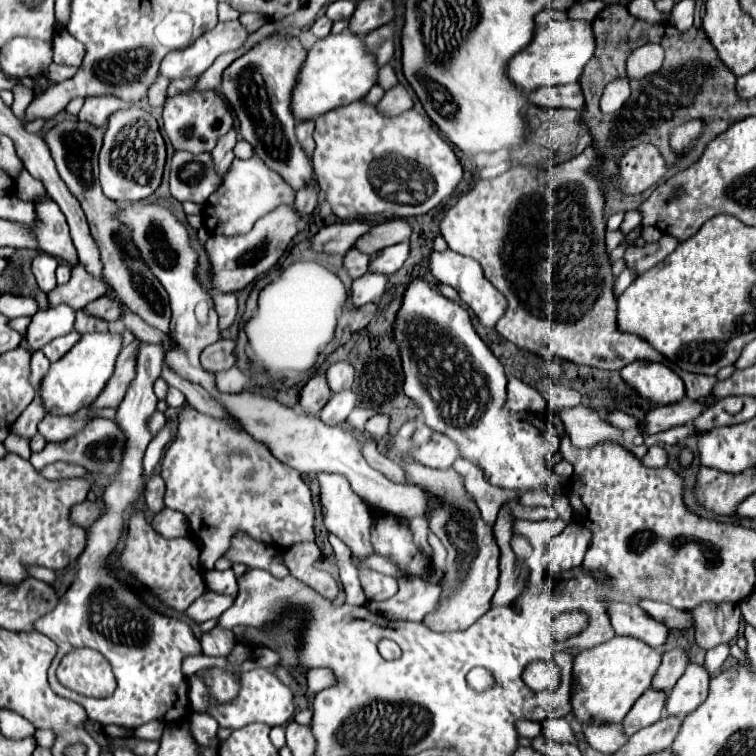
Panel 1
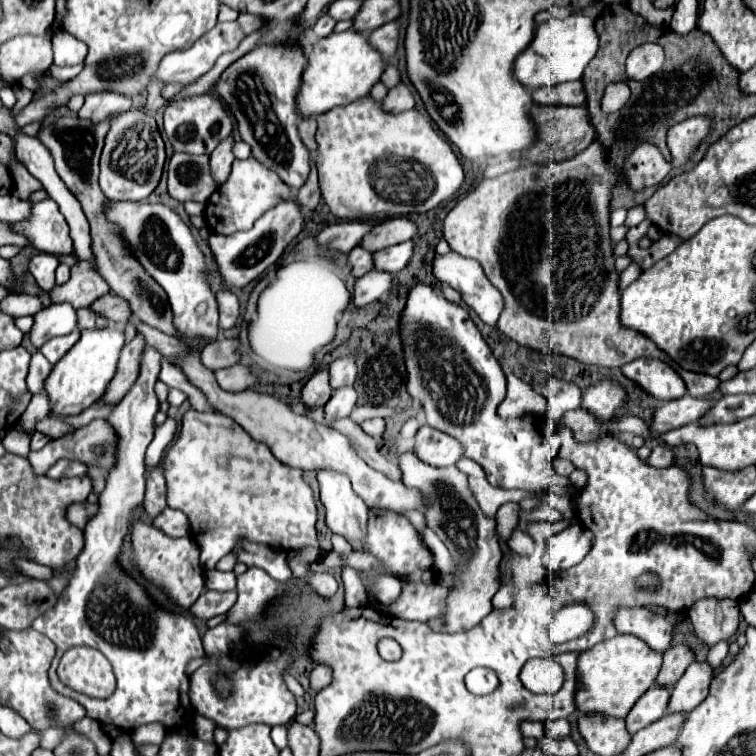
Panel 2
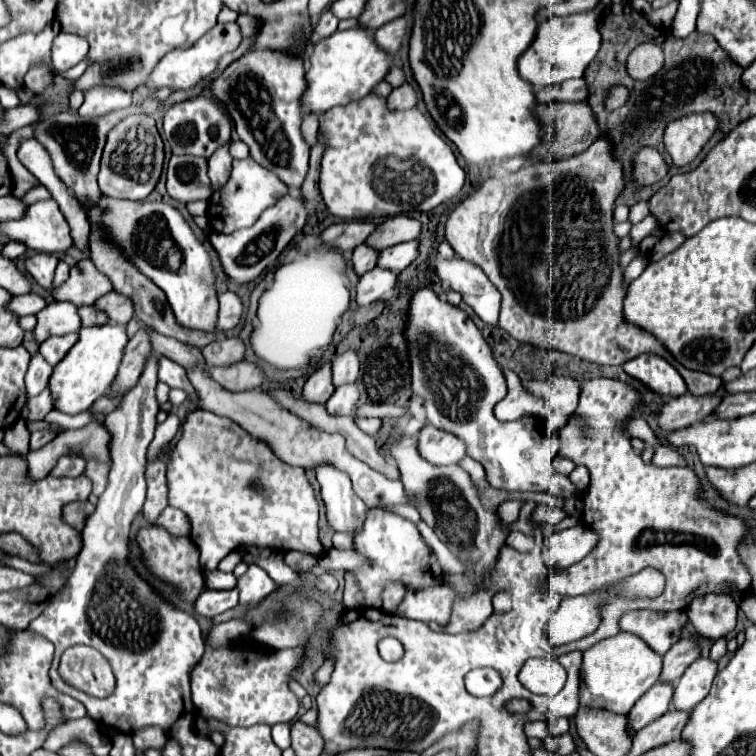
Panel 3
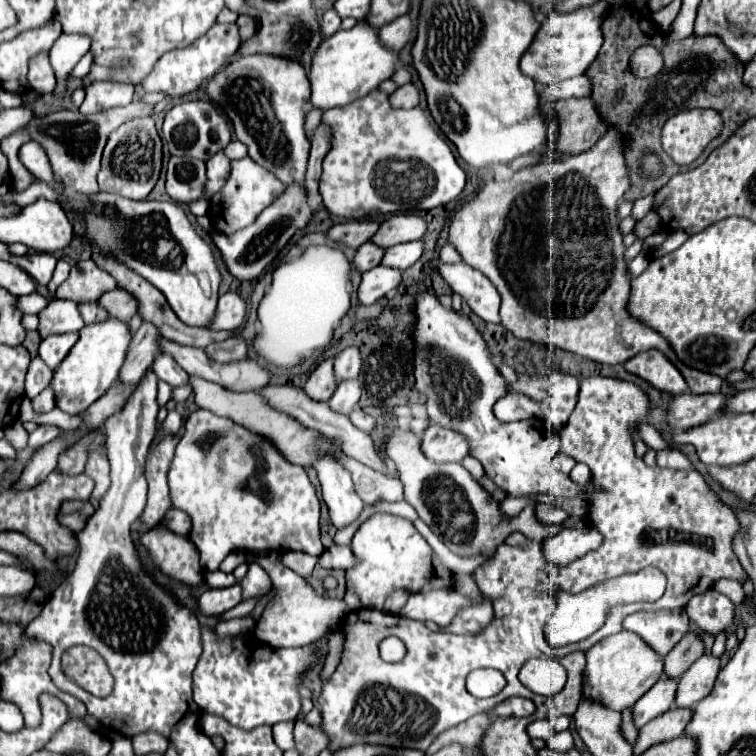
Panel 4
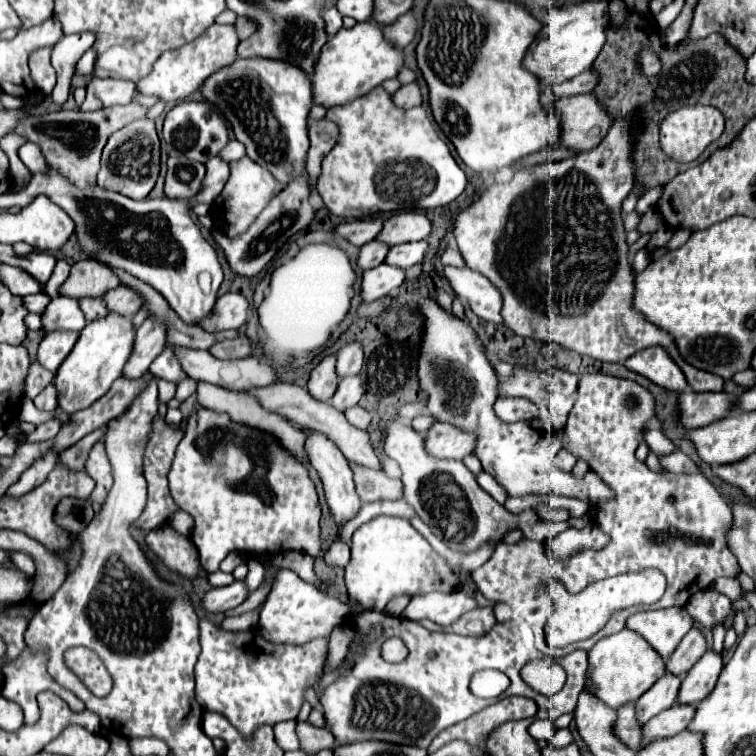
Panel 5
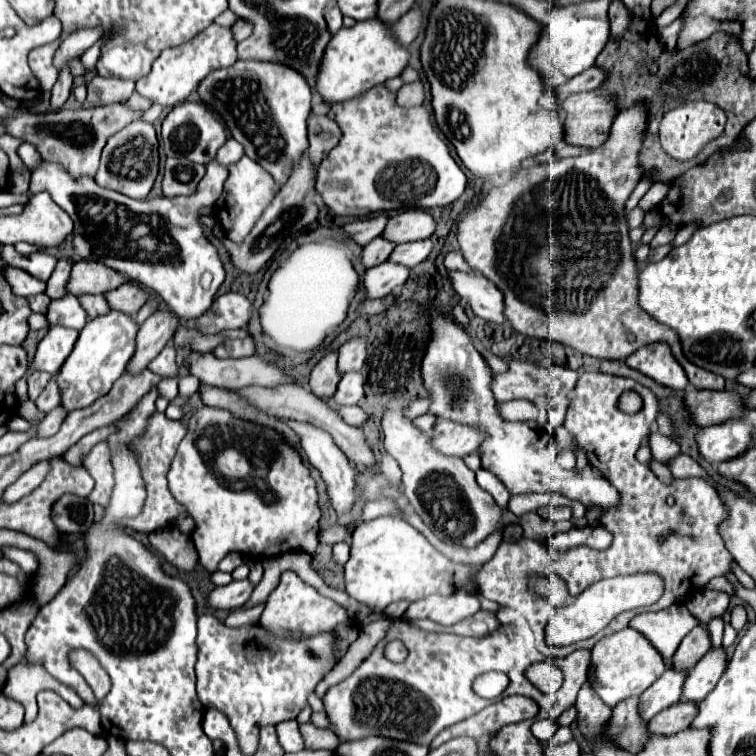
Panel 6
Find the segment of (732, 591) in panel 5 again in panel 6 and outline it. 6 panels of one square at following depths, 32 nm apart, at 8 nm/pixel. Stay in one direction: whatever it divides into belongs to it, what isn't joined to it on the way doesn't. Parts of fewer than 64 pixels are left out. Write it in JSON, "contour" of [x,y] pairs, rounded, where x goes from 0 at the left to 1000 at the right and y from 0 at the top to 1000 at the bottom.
{"contour":[[[950,762],[950,765],[942,765],[937,772],[934,772],[935,779],[943,779],[948,782],[960,783],[966,788],[972,787],[971,776],[967,770],[963,770],[958,762]]]}

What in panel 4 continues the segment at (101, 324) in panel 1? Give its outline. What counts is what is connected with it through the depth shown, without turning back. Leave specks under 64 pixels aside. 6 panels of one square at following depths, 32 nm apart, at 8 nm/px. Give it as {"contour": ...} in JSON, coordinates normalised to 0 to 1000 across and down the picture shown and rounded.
{"contour":[[[108,399],[103,407],[106,407],[106,415],[111,418],[111,426],[114,429],[132,426],[132,423],[140,423],[143,421],[143,413],[130,399]]]}

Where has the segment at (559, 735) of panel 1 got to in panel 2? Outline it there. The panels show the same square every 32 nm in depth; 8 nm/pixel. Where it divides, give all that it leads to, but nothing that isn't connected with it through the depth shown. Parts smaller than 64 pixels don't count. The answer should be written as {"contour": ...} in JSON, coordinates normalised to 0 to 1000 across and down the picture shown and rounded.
{"contour":[[[741,950],[741,952],[725,952],[722,955],[722,971],[728,976],[746,976],[754,971],[754,958],[749,950]]]}

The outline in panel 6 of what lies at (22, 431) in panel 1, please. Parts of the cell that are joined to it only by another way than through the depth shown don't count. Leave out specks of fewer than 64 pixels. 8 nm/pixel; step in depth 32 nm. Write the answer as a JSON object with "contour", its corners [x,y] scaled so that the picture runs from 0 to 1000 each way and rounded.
{"contour":[[[69,500],[66,505],[63,505],[63,511],[58,513],[58,519],[50,524],[50,529],[48,529],[48,537],[50,537],[50,542],[69,542],[69,540],[74,540],[74,537],[79,537],[79,513],[77,513],[77,505],[74,505],[74,500]]]}

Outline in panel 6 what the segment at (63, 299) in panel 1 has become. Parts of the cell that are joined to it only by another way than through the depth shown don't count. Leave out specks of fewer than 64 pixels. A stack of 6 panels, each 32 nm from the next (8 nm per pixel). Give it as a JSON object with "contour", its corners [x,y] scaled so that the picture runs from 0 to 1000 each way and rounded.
{"contour":[[[98,347],[95,352],[95,376],[90,376],[93,389],[106,392],[106,386],[132,386],[140,389],[153,384],[169,370],[164,360],[153,360],[138,349]]]}

